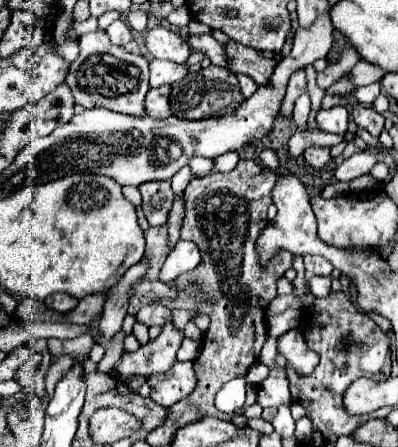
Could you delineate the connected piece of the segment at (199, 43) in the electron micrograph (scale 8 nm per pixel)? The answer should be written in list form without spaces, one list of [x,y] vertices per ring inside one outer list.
[[[189,34],[187,44],[193,50],[205,52],[213,64],[221,64],[221,44],[211,34],[201,34],[201,36],[191,36]]]

